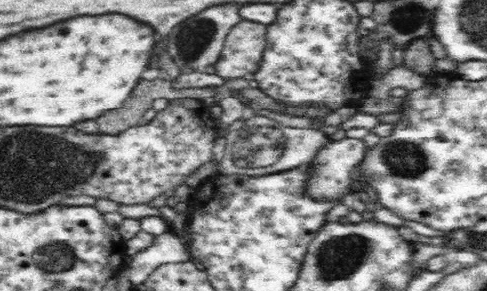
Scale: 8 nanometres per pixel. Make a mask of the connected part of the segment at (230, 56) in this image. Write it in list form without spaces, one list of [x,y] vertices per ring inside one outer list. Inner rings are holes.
[[[240,21],[230,29],[222,46],[220,57],[214,64],[215,73],[228,79],[256,73],[266,49],[266,25]]]

